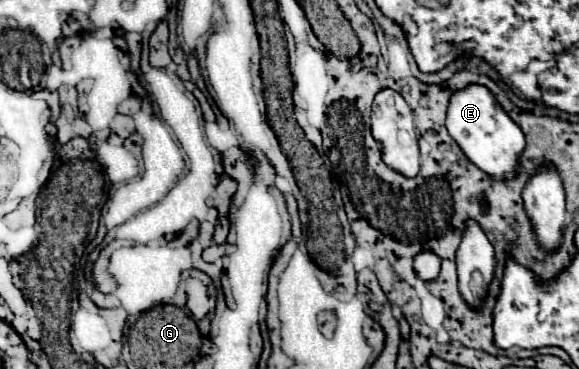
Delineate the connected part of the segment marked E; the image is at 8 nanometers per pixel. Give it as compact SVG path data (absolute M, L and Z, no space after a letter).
M468 84L464 90L456 90L448 104L446 118L448 134L458 142L462 152L474 162L478 168L494 174L494 178L512 178L518 168L518 158L526 146L524 134L520 126L504 112L504 108L496 102L492 92L480 84Z

